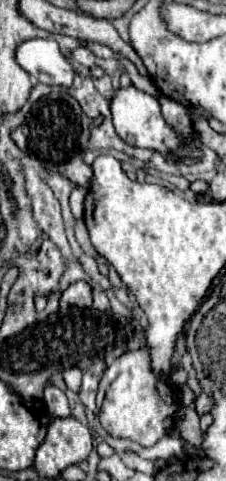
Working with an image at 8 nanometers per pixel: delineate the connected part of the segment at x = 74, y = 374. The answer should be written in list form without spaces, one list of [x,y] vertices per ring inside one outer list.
[[[66,368],[66,370],[62,370],[62,378],[64,378],[66,386],[68,386],[72,392],[78,392],[78,390],[80,390],[82,372],[80,372],[78,368]]]

